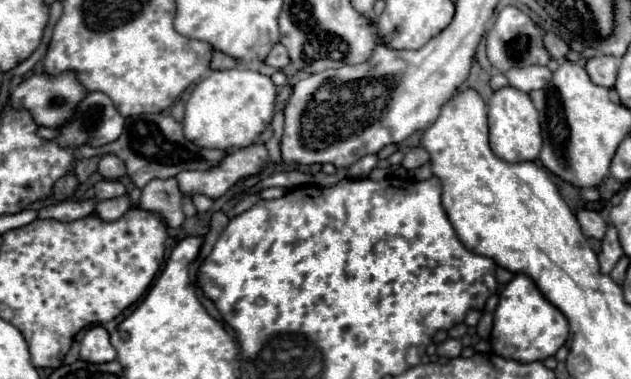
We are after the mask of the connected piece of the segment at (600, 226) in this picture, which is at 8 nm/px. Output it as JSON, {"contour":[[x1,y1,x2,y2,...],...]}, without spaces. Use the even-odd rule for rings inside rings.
{"contour":[[578,209,576,211,576,219,582,227,582,233,586,237,594,237,594,239,602,239,606,233,606,223,604,219,596,213,596,211,588,211,588,209]]}

